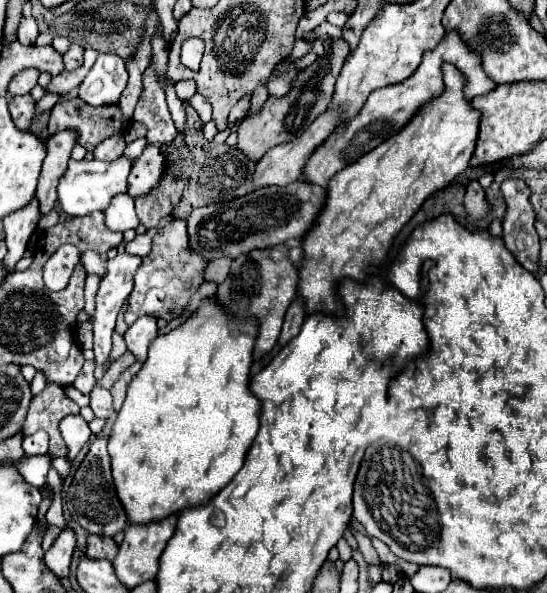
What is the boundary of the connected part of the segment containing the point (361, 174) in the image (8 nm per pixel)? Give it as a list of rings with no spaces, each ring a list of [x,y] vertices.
[[[449,62],[441,66],[441,72],[445,90],[439,96],[429,100],[395,136],[331,178],[327,208],[303,244],[309,262],[299,272],[299,292],[305,298],[307,314],[337,314],[341,306],[335,298],[335,284],[341,278],[363,280],[369,268],[387,256],[395,234],[421,204],[469,168],[481,112],[471,108],[465,98],[465,76]]]

